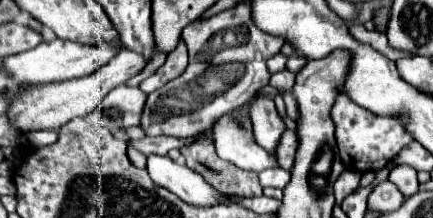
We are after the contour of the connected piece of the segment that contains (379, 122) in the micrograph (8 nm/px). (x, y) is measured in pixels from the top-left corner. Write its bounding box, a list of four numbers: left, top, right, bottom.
[332,94,414,172]

